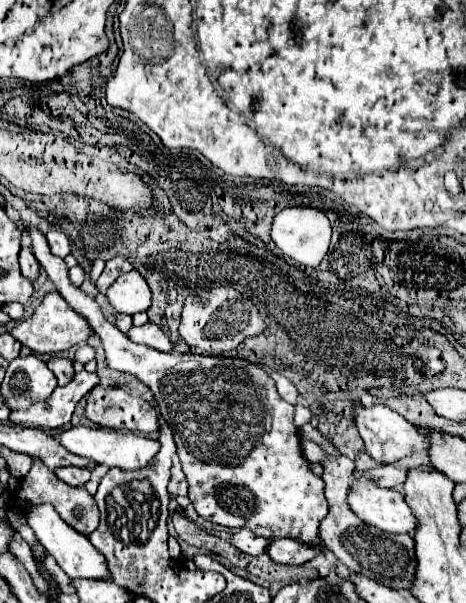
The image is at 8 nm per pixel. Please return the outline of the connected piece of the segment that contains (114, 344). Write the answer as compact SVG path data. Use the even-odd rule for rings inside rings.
M29 227L25 231L33 241L33 253L39 265L47 271L49 279L57 285L61 297L77 313L81 313L89 321L91 329L99 335L107 355L107 365L111 369L135 375L155 393L159 411L167 419L173 431L177 443L177 455L181 459L183 471L189 481L189 499L195 511L207 521L225 527L239 527L239 529L247 527L261 537L293 537L307 543L319 541L317 537L319 523L329 513L329 503L325 503L325 495L323 495L323 479L311 473L309 461L303 457L299 447L299 431L293 425L295 409L291 403L283 401L277 395L273 379L259 365L247 359L213 357L213 355L197 355L197 353L173 355L173 353L161 353L151 347L133 343L131 339L127 339L125 333L121 333L113 323L109 323L103 317L99 305L91 297L87 297L81 289L71 285L69 271L63 259L51 255L45 235Z

